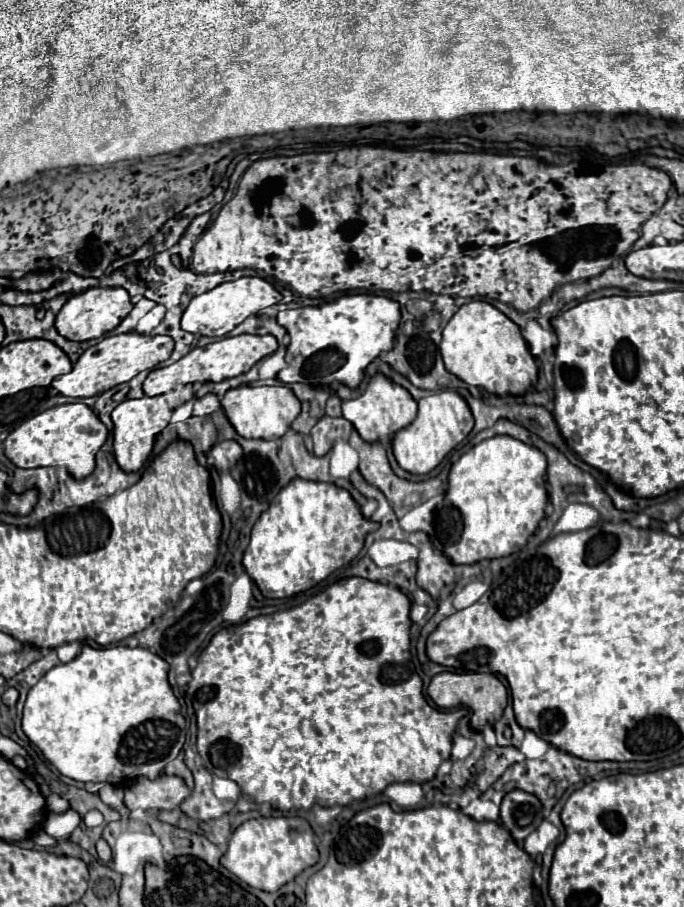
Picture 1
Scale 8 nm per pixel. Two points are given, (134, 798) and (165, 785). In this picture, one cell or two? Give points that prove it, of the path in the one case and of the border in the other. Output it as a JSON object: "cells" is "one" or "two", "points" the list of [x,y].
{"cells":"one","points":[[134,802],[151,793]]}

